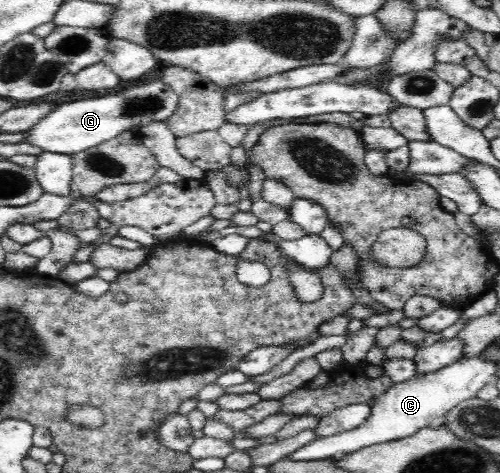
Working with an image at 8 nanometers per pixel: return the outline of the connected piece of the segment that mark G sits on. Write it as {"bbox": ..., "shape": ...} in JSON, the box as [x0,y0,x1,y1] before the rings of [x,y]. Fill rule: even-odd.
{"bbox":[25,81,178,155],"shape":[[[144,81],[139,86],[125,89],[121,94],[91,96],[87,100],[67,104],[59,102],[53,112],[27,130],[25,142],[39,146],[45,152],[74,155],[113,140],[127,130],[138,132],[145,124],[166,121],[177,110],[177,104],[178,94],[163,81]]]}

